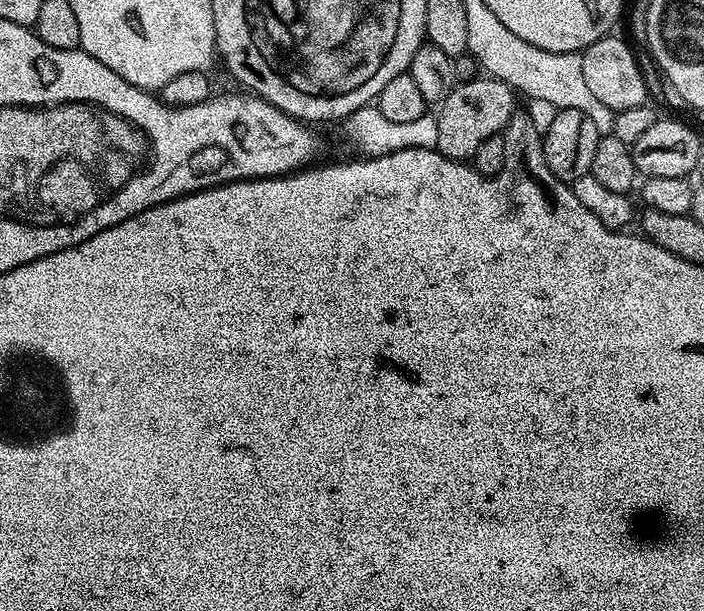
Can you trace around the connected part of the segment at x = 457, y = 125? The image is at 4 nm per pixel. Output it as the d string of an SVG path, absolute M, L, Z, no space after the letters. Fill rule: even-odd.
M493 78L468 80L457 83L451 94L438 105L438 142L435 151L452 160L467 161L486 142L486 138L498 136L517 111L517 93L509 84Z

